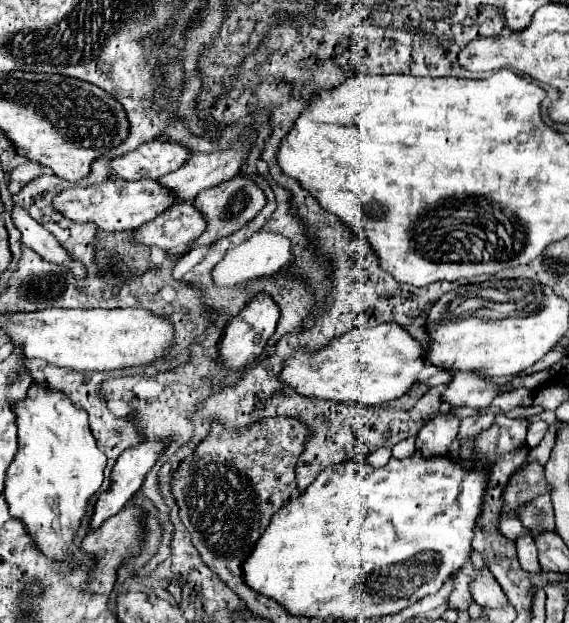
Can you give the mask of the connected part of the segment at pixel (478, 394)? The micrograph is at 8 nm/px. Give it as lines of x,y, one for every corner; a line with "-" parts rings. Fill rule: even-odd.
456,372
452,374
450,384
440,394
440,400
450,404
450,408
470,406
470,408
488,408
494,396
498,394
498,386
486,382
486,378
478,378
476,374

